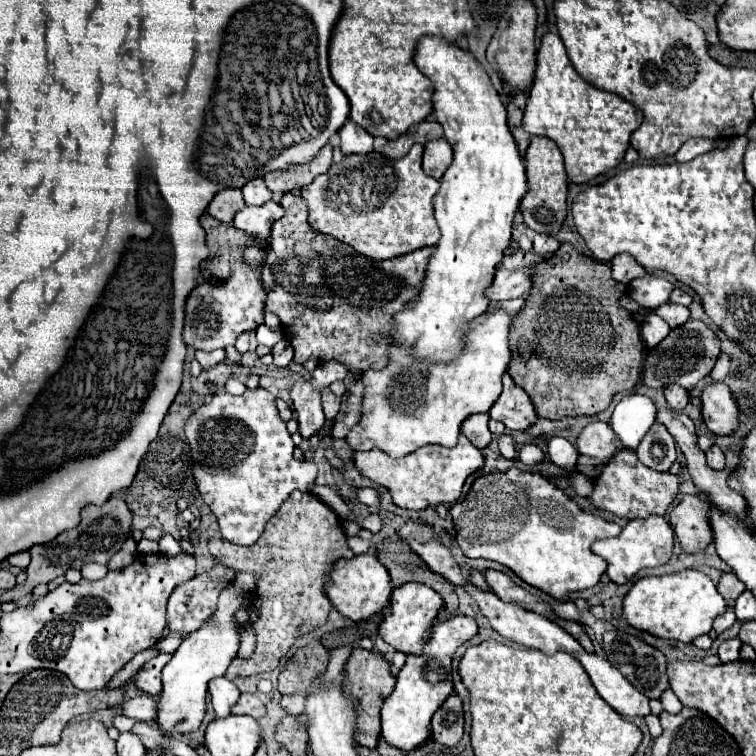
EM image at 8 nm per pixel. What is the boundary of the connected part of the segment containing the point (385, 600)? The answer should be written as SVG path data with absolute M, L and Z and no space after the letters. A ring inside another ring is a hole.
M374 553L354 555L352 559L340 559L334 563L330 581L326 583L326 595L344 617L352 621L362 621L382 611L382 607L390 603L390 595L392 595L390 575Z

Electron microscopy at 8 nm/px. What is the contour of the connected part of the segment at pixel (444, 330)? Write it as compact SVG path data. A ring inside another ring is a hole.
M424 37L418 41L414 63L434 83L434 115L444 127L444 137L452 145L454 161L440 179L440 189L434 195L434 217L442 237L432 247L420 293L414 301L404 303L404 309L398 311L398 315L392 315L390 333L380 333L376 337L376 345L386 349L406 349L414 359L428 363L448 363L462 355L464 339L470 331L470 321L484 315L490 307L490 299L484 295L484 291L492 285L496 265L502 261L504 249L510 245L514 213L518 211L520 201L528 191L528 179L522 157L506 123L506 107L472 53L440 37Z

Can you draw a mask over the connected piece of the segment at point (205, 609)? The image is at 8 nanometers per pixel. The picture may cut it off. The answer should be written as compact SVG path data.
M214 561L214 565L208 571L192 577L188 583L180 583L180 587L176 587L176 591L172 591L172 595L168 599L168 615L166 615L168 617L168 629L178 631L182 637L200 629L206 623L206 619L214 613L216 599L218 599L220 591L234 583L236 573L238 573L236 569L226 567L220 561Z

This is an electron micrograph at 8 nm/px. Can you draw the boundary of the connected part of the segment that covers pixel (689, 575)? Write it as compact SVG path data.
M682 569L676 573L638 579L624 599L622 615L632 627L648 631L656 637L692 643L698 635L710 633L712 621L724 611L724 597L718 593L712 579L696 569Z

